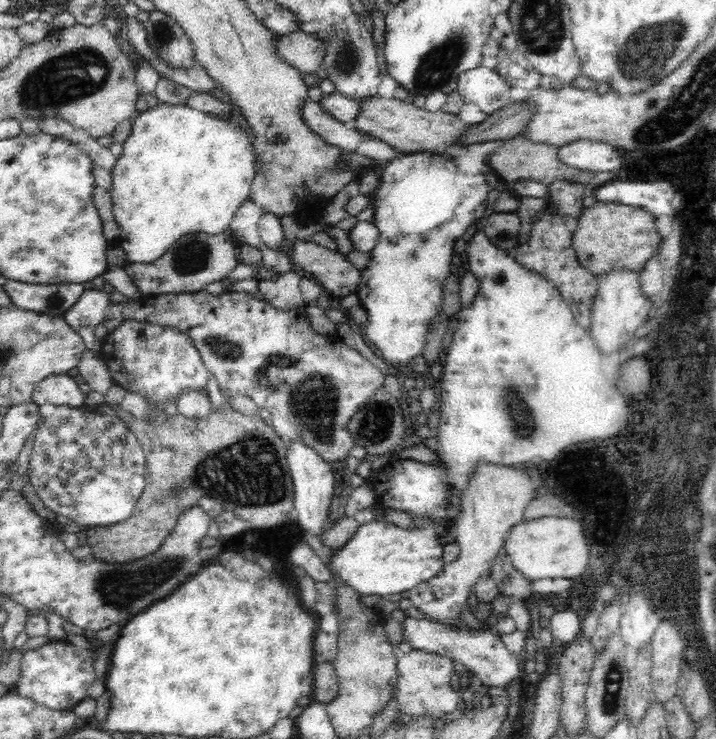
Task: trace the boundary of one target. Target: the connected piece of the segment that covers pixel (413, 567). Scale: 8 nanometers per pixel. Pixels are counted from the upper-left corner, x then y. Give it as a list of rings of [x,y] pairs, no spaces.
[[[374,520],[358,527],[354,536],[330,560],[328,571],[340,581],[350,585],[361,595],[387,597],[410,590],[421,582],[434,578],[445,566],[442,544],[438,536],[426,534],[424,528],[402,528],[384,520]]]

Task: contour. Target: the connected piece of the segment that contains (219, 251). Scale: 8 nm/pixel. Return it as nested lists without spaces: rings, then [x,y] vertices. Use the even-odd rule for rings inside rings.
[[[228,227],[219,233],[206,234],[206,231],[186,233],[182,235],[166,252],[160,255],[156,262],[150,264],[131,264],[124,268],[132,279],[132,284],[140,292],[140,297],[150,297],[160,294],[196,293],[210,283],[226,279],[239,264],[237,247],[239,243]]]

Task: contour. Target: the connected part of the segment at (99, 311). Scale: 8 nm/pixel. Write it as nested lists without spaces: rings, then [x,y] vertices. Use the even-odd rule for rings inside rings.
[[[90,288],[90,290],[85,290],[78,303],[63,314],[63,317],[69,322],[69,326],[83,336],[86,348],[97,354],[102,348],[102,344],[94,336],[94,327],[105,320],[106,308],[111,303],[109,293],[106,289]]]

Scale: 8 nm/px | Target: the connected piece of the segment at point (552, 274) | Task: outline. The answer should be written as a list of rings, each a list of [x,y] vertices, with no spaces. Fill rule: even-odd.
[[[548,207],[539,214],[531,226],[527,241],[514,250],[512,258],[527,270],[550,281],[558,289],[563,302],[568,304],[578,325],[588,331],[591,328],[591,306],[594,304],[595,294],[598,294],[598,278],[583,268],[577,259],[572,246],[573,233],[566,227],[564,217],[550,210]]]

